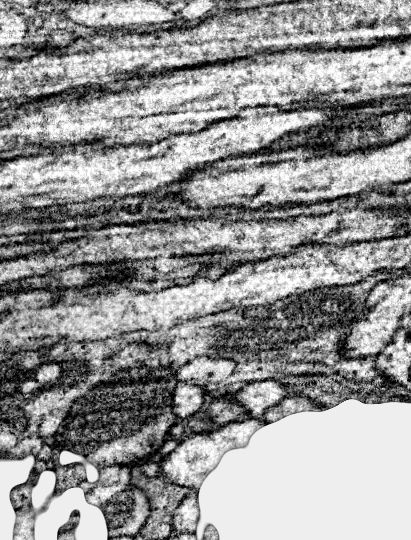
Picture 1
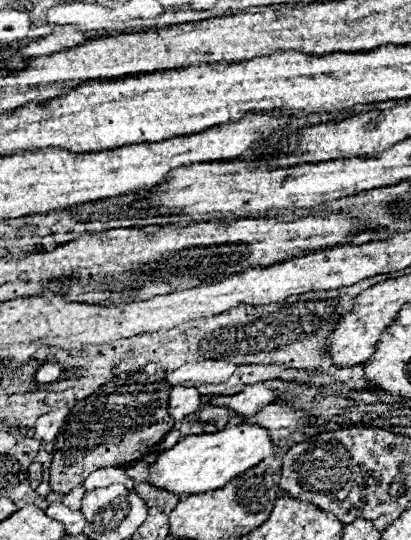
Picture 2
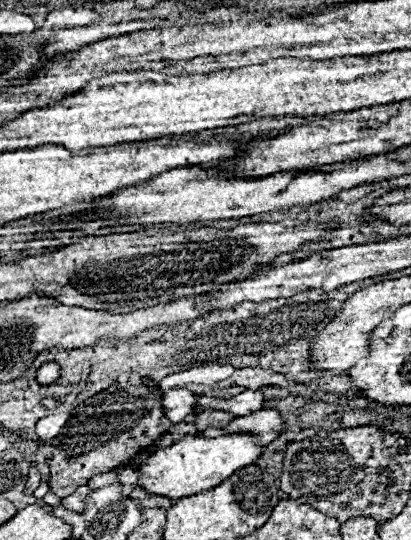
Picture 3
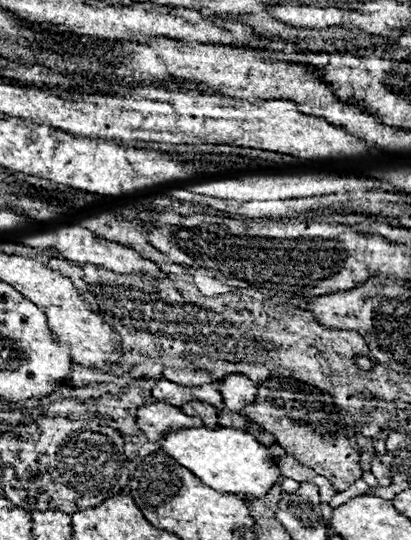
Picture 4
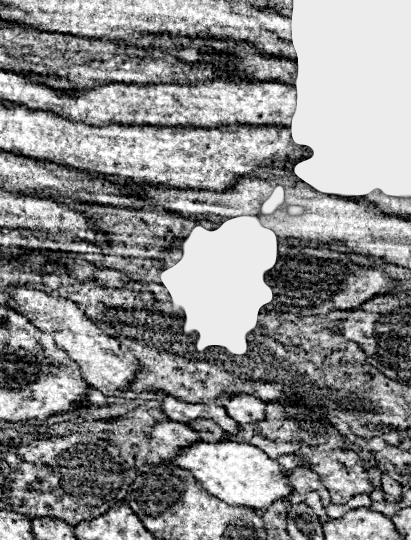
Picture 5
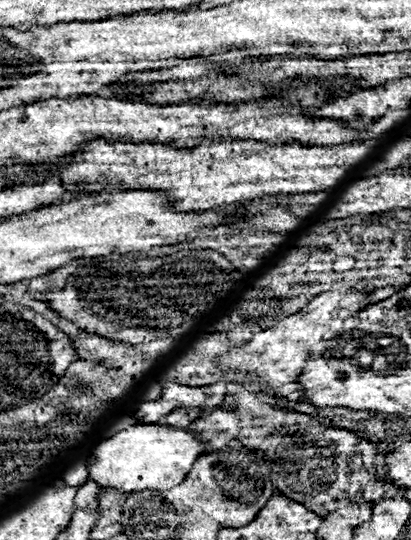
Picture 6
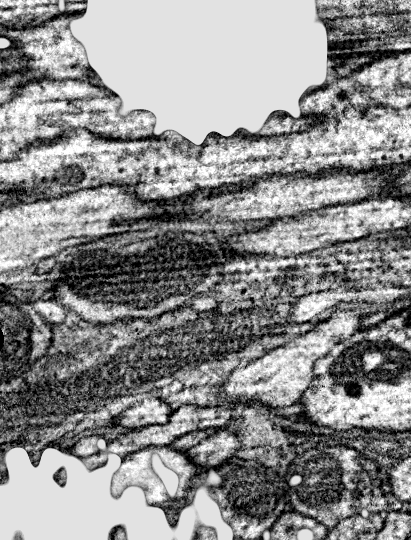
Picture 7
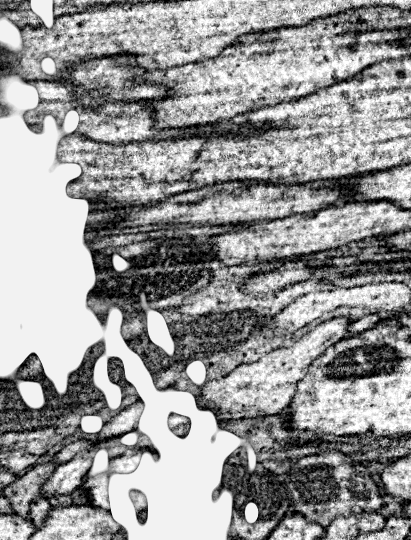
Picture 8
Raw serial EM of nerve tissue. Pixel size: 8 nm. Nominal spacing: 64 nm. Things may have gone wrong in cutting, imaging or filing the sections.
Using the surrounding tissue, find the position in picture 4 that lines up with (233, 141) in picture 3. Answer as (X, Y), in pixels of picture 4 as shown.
(179, 162)

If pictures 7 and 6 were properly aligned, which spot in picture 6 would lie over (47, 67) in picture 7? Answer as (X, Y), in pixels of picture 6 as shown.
(53, 74)

